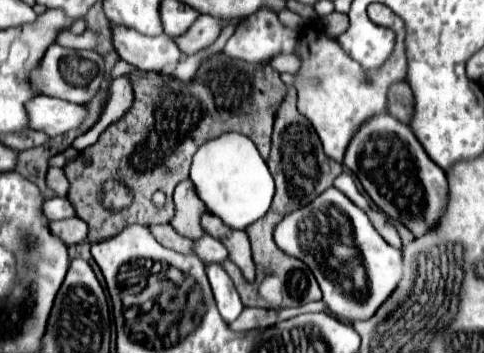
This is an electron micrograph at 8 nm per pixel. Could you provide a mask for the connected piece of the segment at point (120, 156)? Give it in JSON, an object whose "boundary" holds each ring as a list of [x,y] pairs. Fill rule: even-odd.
{"boundary":[[[225,53],[203,59],[189,83],[181,83],[169,73],[127,73],[125,77],[133,87],[131,109],[119,121],[111,123],[97,143],[83,149],[79,157],[71,159],[63,167],[65,177],[71,183],[67,199],[73,205],[75,215],[89,225],[87,239],[91,243],[117,235],[123,225],[141,223],[149,227],[171,221],[171,195],[175,185],[189,177],[191,157],[201,145],[197,143],[197,135],[205,141],[227,131],[245,133],[267,159],[271,149],[273,117],[285,97],[285,83],[269,63],[251,65],[247,61],[225,57]],[[115,177],[135,193],[131,207],[117,215],[105,211],[99,199],[101,185]],[[151,189],[167,195],[167,203],[163,207],[155,207]]]}

